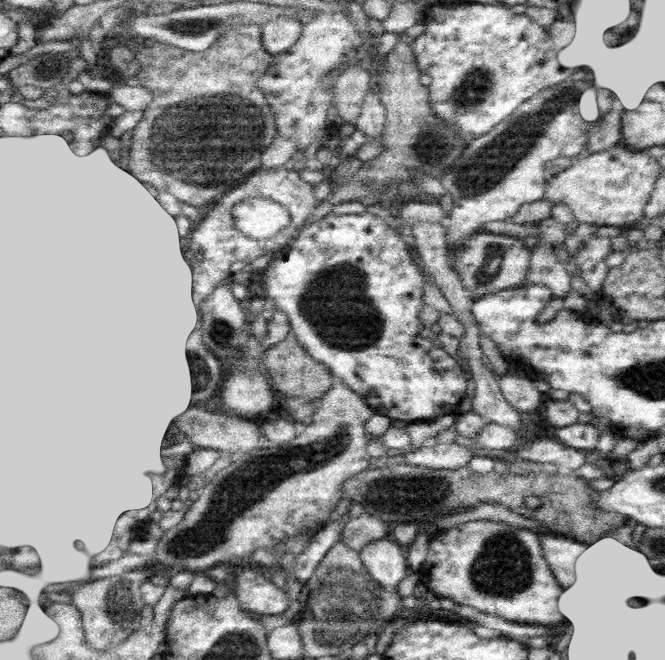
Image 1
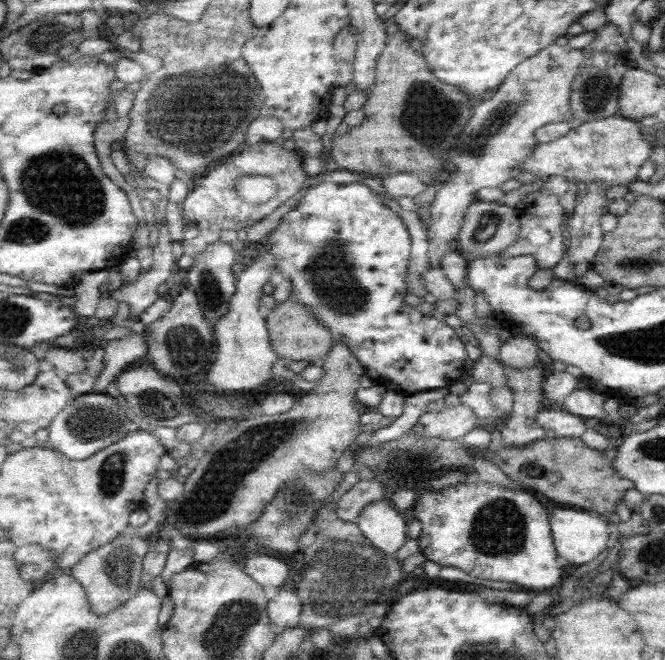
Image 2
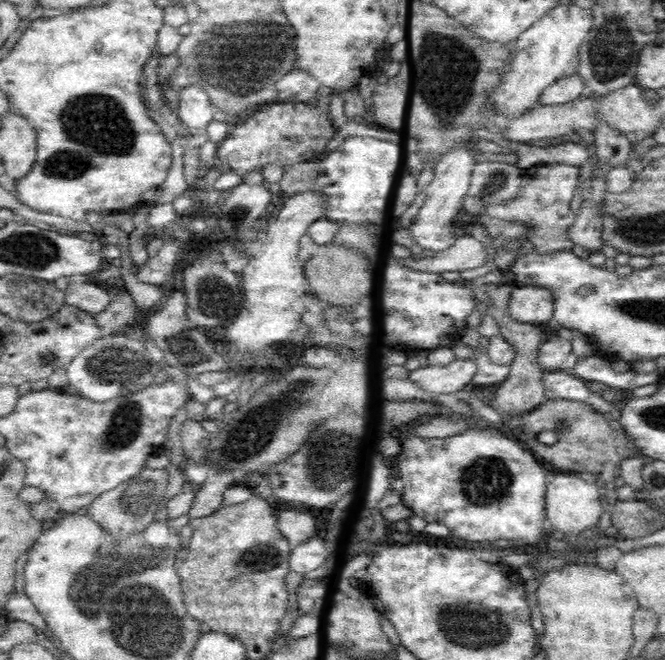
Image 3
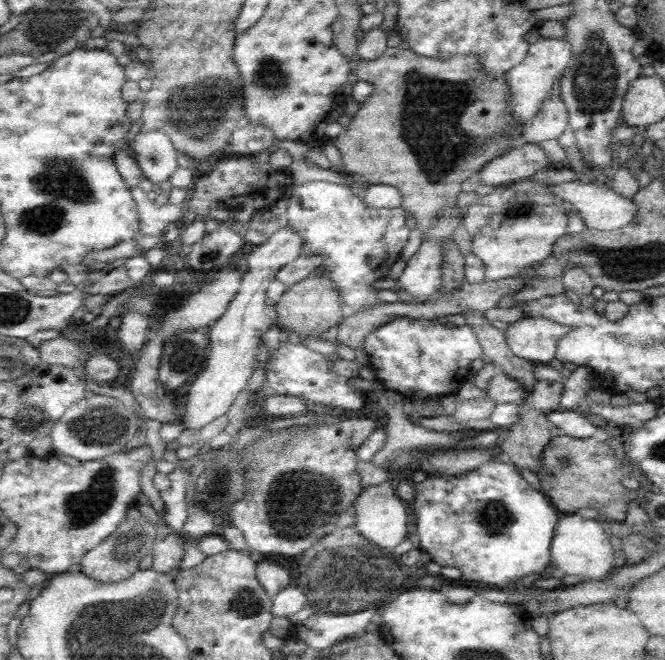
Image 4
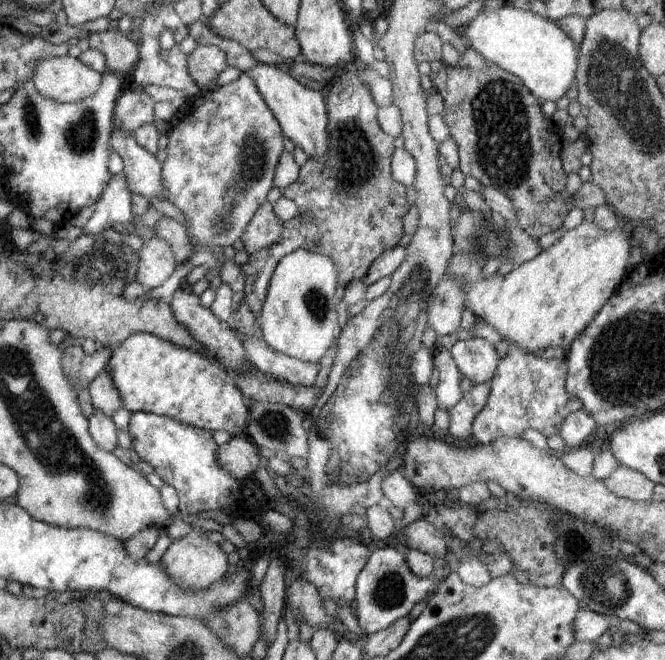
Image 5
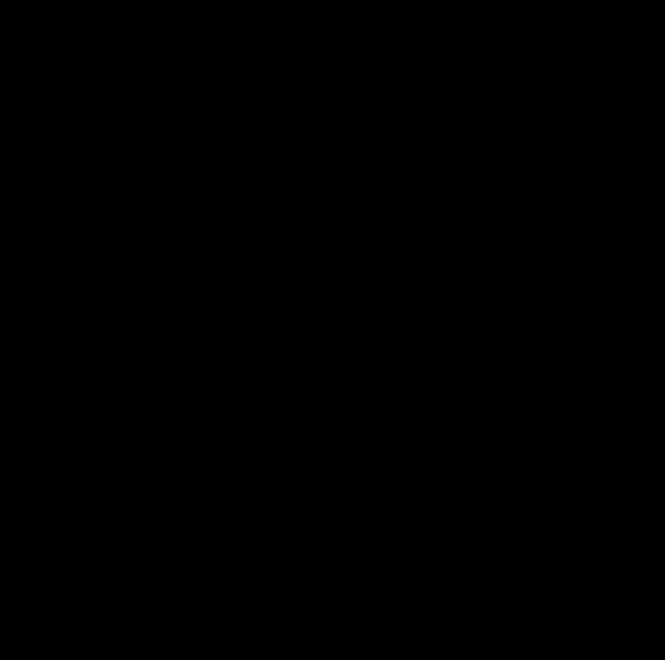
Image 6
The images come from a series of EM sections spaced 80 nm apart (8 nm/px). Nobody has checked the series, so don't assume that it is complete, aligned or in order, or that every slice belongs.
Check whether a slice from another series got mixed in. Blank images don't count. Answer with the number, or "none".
5

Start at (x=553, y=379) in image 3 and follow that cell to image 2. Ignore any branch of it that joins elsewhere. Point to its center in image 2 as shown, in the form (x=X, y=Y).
(x=564, y=424)

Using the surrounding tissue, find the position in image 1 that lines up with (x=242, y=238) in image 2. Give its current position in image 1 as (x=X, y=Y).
(x=247, y=267)

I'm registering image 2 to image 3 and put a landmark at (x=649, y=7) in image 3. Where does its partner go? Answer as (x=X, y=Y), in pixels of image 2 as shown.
(x=630, y=41)

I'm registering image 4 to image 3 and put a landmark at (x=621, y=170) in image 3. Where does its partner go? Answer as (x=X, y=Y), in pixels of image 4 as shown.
(x=608, y=205)

